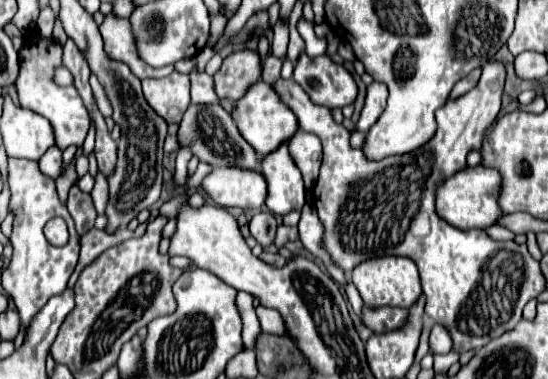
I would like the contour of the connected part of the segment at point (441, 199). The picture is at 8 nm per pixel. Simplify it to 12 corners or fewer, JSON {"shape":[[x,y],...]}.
{"shape":[[465,168],[435,192],[435,212],[459,230],[493,226],[499,172]]}

